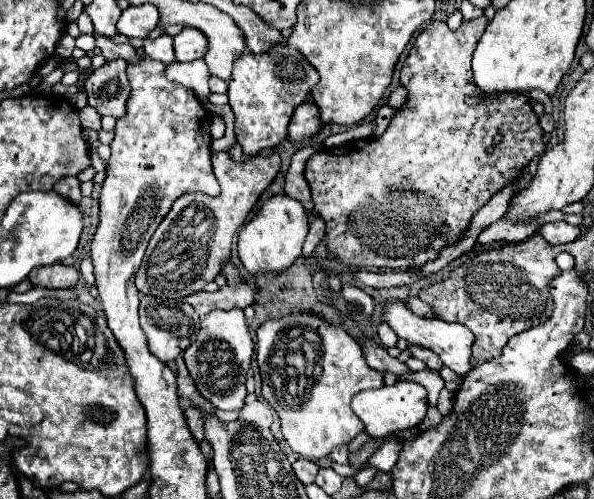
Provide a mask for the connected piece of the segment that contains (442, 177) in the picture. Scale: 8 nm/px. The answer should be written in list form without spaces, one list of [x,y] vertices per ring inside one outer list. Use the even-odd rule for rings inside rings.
[[[485,16],[475,18],[475,20],[465,20],[457,30],[451,30],[447,26],[447,22],[439,20],[439,22],[431,22],[415,40],[403,68],[401,68],[401,86],[407,88],[407,100],[405,106],[401,106],[393,118],[389,128],[385,130],[383,136],[379,138],[367,138],[367,140],[355,140],[349,142],[341,148],[333,148],[333,150],[321,150],[317,154],[313,154],[307,160],[305,166],[305,180],[311,188],[311,198],[313,198],[313,214],[317,218],[321,218],[325,222],[325,236],[323,242],[331,254],[331,258],[335,258],[337,262],[341,262],[343,266],[377,266],[377,268],[389,268],[389,270],[409,270],[409,268],[419,268],[429,260],[435,260],[439,256],[439,252],[445,246],[455,244],[465,230],[469,228],[469,220],[473,218],[473,214],[489,202],[489,198],[497,192],[501,192],[509,182],[519,180],[523,176],[525,166],[535,158],[541,156],[547,150],[547,142],[543,140],[543,128],[539,126],[539,118],[531,108],[531,102],[525,94],[521,92],[499,92],[499,94],[483,94],[481,88],[477,88],[477,84],[473,82],[473,72],[471,72],[471,56],[473,50],[479,42],[479,36],[485,32],[489,20]],[[467,96],[479,96],[481,102],[477,106],[469,106],[465,104]]]

